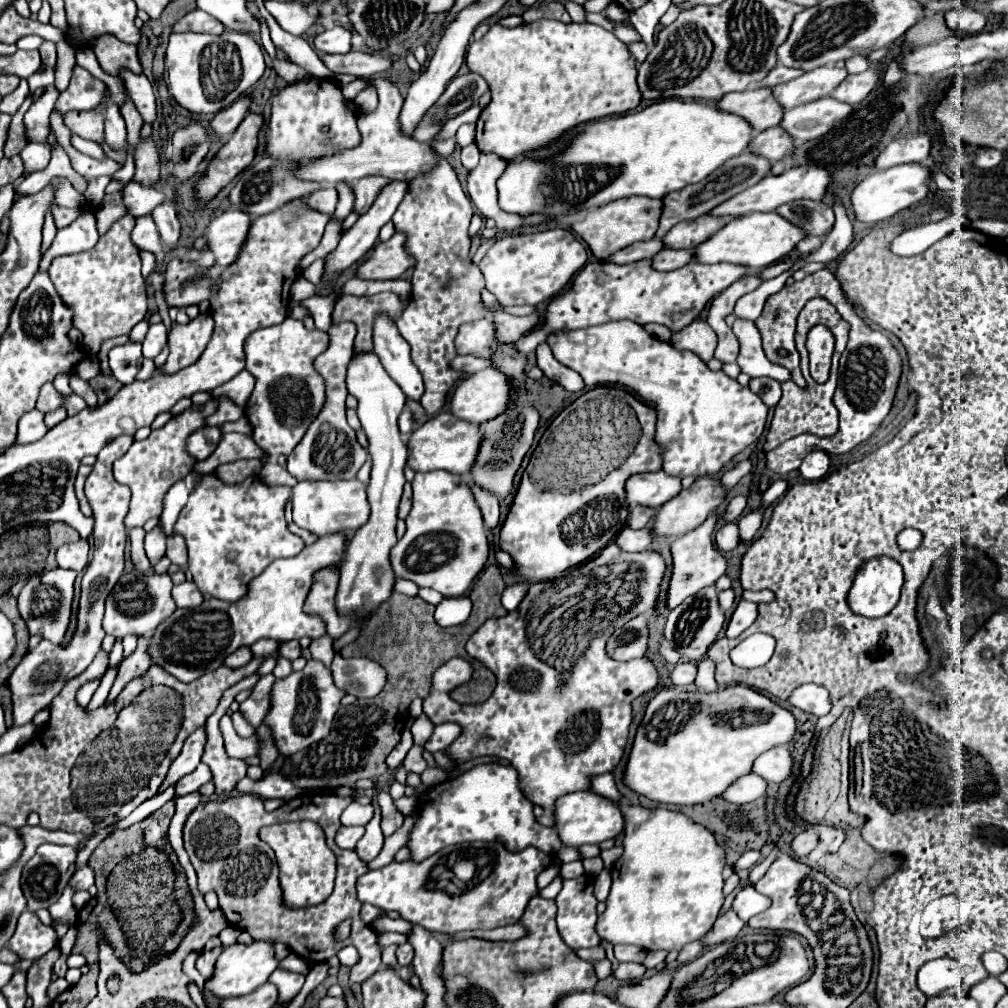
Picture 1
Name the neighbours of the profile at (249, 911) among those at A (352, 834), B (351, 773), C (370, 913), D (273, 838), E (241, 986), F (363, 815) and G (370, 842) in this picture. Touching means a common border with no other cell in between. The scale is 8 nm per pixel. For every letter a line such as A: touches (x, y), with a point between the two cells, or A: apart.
A: touches (337, 843)
B: touches (318, 791)
C: touches (361, 917)
D: touches (278, 866)
E: touches (263, 939)
F: touches (342, 812)
G: touches (359, 856)

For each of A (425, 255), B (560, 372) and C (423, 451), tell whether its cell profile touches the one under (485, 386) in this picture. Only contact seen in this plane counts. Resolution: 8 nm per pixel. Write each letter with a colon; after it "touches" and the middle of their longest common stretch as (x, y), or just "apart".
A: touches (457, 383)
B: apart
C: touches (464, 418)

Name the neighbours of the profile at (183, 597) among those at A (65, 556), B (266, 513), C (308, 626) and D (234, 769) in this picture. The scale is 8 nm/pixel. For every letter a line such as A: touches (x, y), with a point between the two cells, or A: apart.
A: apart
B: touches (199, 589)
C: touches (192, 608)
D: apart

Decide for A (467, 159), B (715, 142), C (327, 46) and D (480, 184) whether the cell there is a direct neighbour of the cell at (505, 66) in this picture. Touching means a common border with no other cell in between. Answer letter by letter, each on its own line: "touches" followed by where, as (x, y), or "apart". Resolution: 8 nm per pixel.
A: touches (477, 147)
B: touches (607, 117)
C: apart
D: touches (495, 154)

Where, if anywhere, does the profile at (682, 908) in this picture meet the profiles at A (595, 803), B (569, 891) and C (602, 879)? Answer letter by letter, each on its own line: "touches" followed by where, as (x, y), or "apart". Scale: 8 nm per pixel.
A: touches (623, 816)
B: touches (595, 928)
C: touches (611, 885)

